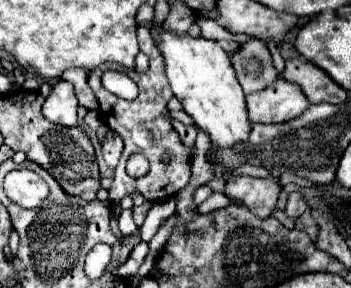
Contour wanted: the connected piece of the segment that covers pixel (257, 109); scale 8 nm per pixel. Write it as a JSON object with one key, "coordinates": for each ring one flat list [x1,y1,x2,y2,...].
{"coordinates":[[269,43,269,51,273,55,273,65,277,65,277,81,273,87,247,95,249,119,253,123,285,123,299,117,309,107,301,87,281,77,285,61,279,55,279,49]]}

